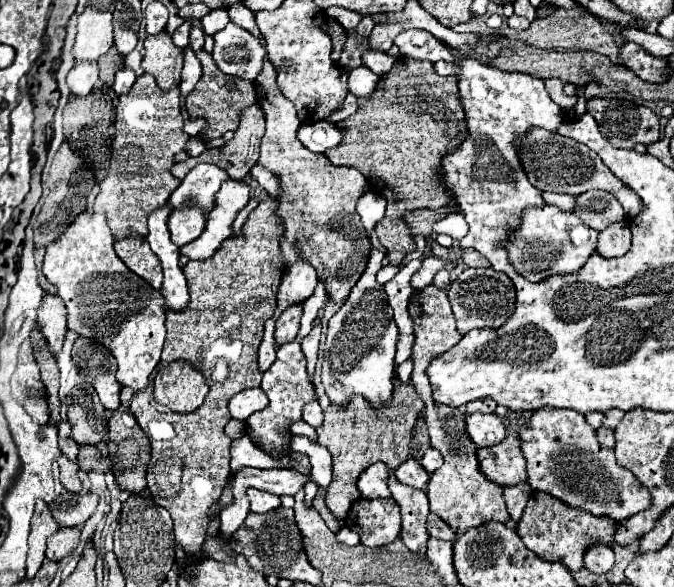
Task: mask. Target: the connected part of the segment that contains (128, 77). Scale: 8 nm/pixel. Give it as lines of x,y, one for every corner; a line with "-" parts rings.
122,69
122,71
116,73
116,81
114,81
112,89
114,89
114,93
120,97
120,95
124,95
124,93
130,93
134,81
136,81
134,71
130,71
130,69

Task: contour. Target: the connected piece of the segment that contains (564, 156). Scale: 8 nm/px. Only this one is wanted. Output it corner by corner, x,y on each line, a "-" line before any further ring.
532,129
516,145
526,175
536,189
566,193
574,197
590,189
602,189
602,191
610,191
622,203
626,217
638,217
642,213
642,201
636,197
636,193
628,189
628,185
624,185
616,175
612,175
610,169
600,161
600,157
594,151
590,151
584,143
562,137
558,133
550,133
546,129

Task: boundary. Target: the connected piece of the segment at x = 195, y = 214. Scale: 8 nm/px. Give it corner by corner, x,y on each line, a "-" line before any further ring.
182,209
182,211
172,211
168,219
168,229
172,235
172,243
182,247
198,239
204,231
206,217
200,209

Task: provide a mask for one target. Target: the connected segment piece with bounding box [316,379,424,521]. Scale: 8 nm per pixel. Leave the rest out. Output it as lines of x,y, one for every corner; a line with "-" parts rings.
396,379
394,389
394,401
378,411
370,409
370,405
366,405
366,399
362,397
352,397
346,409
328,407
324,411
324,423
316,429
318,443
332,453
334,473
332,483
326,489
326,507
334,513
338,521
344,521
352,505
360,499
356,479
364,469
368,469
376,461
384,461
390,469
398,469
398,465
408,459
412,429
420,411
424,409
424,403
410,383
406,385

